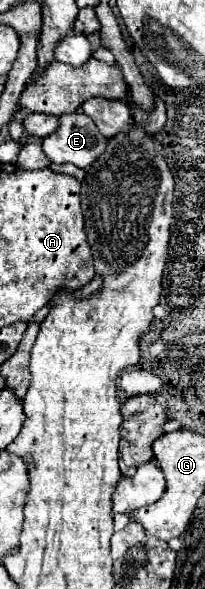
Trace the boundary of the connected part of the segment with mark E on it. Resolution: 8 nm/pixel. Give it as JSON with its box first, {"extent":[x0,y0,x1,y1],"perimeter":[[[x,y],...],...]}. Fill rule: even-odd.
{"extent":[42,112,106,168],"perimeter":[[[84,112],[64,114],[58,122],[56,134],[42,138],[42,150],[50,162],[70,162],[78,168],[88,168],[106,150],[106,138]]]}

